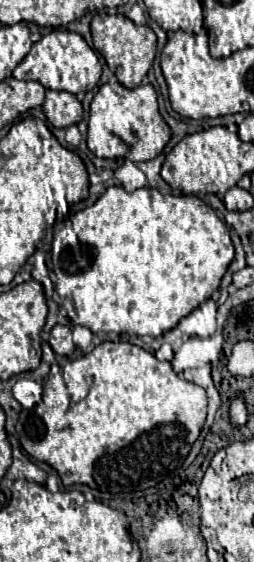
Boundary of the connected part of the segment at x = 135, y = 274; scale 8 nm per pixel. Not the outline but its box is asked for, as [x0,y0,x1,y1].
[51,185,235,337]

